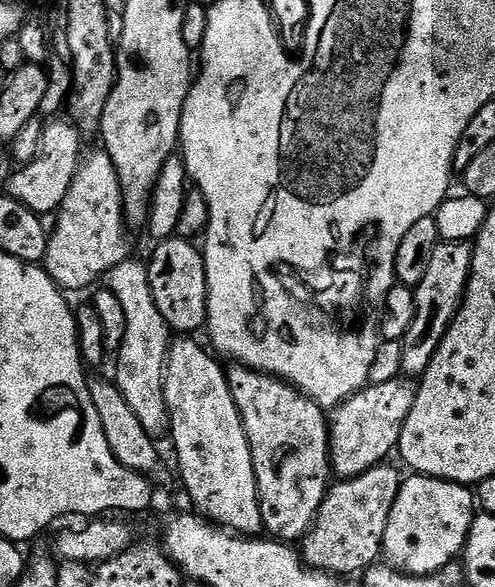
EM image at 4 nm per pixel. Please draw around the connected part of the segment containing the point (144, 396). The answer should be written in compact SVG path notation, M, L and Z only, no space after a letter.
M128 258L113 266L105 275L105 286L117 294L125 309L125 342L121 342L115 360L113 382L125 394L125 402L137 414L141 426L150 436L159 438L168 431L167 403L163 389L163 376L167 373L167 350L171 347L173 333L161 318L157 302L153 302L153 290L149 290L149 274L146 263L141 259Z

